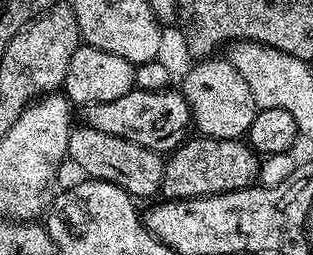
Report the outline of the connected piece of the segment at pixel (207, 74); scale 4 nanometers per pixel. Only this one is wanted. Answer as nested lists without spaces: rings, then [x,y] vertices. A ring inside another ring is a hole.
[[[202,58],[186,72],[180,91],[185,96],[190,115],[197,131],[213,140],[240,140],[252,126],[259,106],[248,90],[248,82],[240,75],[240,70],[230,64],[229,59]]]

